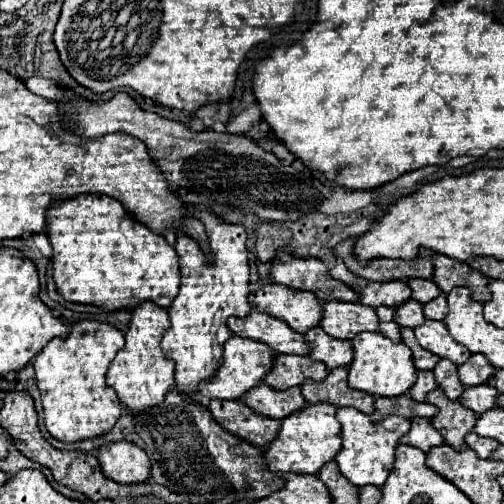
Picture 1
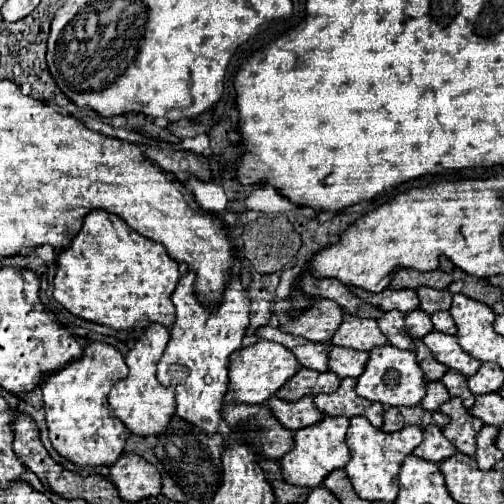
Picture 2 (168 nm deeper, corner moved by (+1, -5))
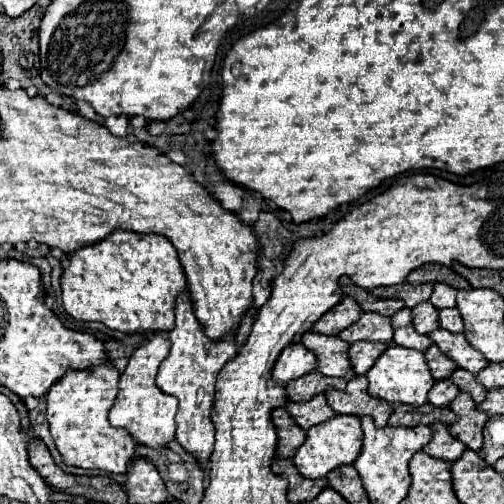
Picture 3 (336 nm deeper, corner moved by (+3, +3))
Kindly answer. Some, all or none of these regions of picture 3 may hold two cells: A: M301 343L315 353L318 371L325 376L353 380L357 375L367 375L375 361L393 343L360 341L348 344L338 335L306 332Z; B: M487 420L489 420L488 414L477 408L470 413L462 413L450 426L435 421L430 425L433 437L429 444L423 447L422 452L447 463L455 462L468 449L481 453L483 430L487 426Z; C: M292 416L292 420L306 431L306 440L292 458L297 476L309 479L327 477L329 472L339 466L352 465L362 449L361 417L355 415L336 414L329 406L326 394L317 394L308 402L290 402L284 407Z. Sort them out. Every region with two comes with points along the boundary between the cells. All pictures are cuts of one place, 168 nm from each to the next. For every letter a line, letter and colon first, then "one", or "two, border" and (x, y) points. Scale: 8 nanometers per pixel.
A: two, border (350, 345), (348, 348), (349, 361), (358, 374)
B: two, border (449, 426), (449, 432), (468, 448)
C: two, border (336, 414), (311, 426), (306, 431)

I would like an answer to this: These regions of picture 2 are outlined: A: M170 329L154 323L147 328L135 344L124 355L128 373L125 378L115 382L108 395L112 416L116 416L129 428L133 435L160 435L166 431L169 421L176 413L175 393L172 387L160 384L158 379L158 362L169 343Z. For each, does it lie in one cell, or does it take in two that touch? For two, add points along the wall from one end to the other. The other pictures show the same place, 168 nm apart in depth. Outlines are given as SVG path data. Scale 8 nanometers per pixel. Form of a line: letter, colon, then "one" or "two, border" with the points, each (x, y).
A: one

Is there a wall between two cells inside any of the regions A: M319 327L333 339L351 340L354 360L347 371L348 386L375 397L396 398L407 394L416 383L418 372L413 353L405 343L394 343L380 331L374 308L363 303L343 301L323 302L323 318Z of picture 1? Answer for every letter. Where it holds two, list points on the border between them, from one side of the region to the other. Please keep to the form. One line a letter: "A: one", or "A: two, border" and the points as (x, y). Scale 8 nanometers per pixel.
A: two, border (379, 331), (364, 330), (350, 339)

